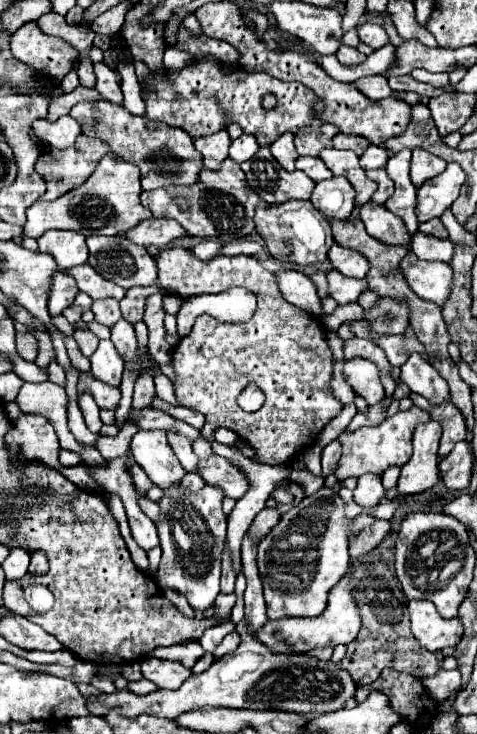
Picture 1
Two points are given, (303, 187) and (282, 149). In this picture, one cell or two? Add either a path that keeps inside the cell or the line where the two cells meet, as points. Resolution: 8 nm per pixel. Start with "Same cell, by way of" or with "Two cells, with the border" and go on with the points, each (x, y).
Two cells, with the border (269, 146), (273, 157), (275, 157), (285, 171), (293, 172), (296, 170)

